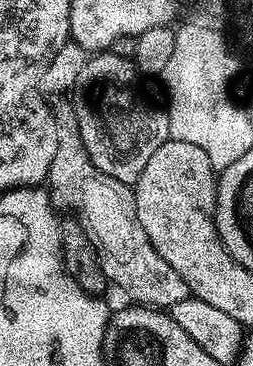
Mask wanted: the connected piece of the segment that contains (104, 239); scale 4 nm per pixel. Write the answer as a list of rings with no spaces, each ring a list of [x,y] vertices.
[[[65,145],[58,146],[47,174],[47,196],[58,212],[72,213],[81,222],[81,230],[93,246],[103,279],[126,291],[134,304],[146,307],[168,309],[190,298],[189,286],[183,277],[155,253],[155,245],[151,245],[147,233],[143,233],[130,203],[130,188],[117,179],[102,175],[84,149],[76,150],[68,151]]]

